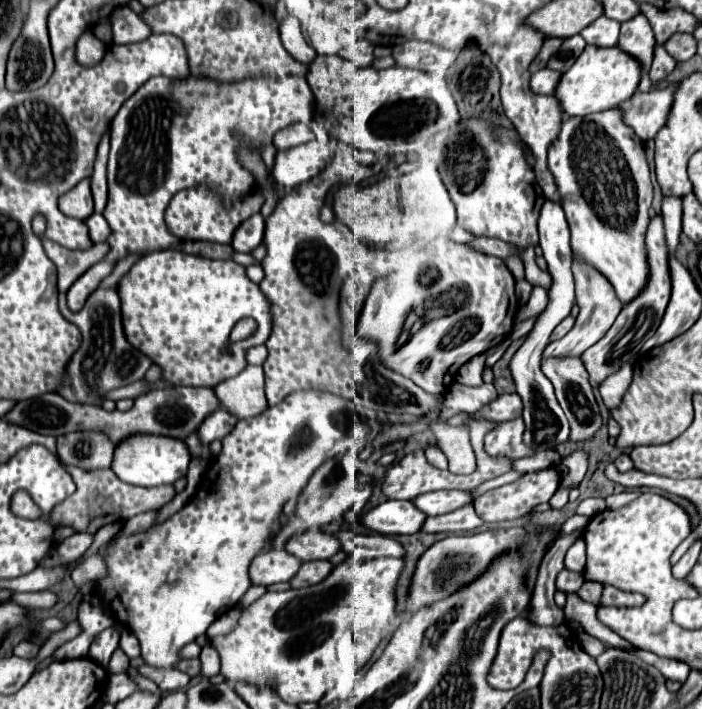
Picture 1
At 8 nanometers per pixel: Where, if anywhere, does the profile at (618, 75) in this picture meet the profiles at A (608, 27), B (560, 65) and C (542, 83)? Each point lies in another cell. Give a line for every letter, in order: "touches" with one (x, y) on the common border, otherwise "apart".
A: touches (601, 46)
B: touches (575, 59)
C: touches (556, 84)

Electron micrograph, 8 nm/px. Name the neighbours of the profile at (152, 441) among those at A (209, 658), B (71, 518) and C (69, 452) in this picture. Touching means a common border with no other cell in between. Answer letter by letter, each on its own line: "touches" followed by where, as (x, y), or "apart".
A: apart
B: touches (136, 484)
C: touches (112, 456)

